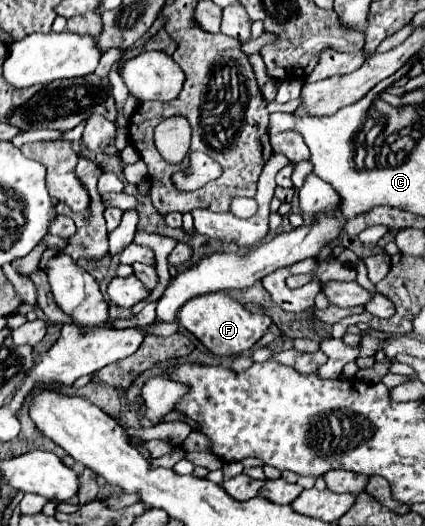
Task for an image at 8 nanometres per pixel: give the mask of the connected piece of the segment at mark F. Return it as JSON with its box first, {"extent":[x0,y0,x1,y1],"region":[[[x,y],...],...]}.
{"extent":[179,292,271,356],"region":[[[215,292],[189,300],[179,312],[179,324],[187,328],[213,354],[235,356],[251,350],[261,340],[261,336],[271,326],[271,318],[267,314],[249,312],[241,302],[233,300],[225,292]]]}

